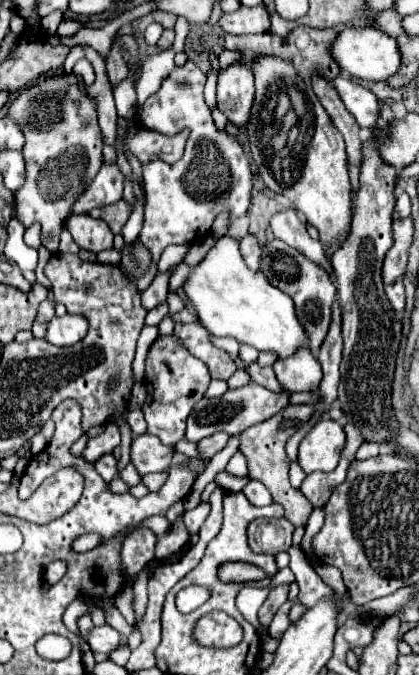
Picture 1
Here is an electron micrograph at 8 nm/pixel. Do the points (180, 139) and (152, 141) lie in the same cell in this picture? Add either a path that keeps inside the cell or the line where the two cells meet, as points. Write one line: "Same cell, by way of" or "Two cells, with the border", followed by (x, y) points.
Same cell, by way of (149, 146)

